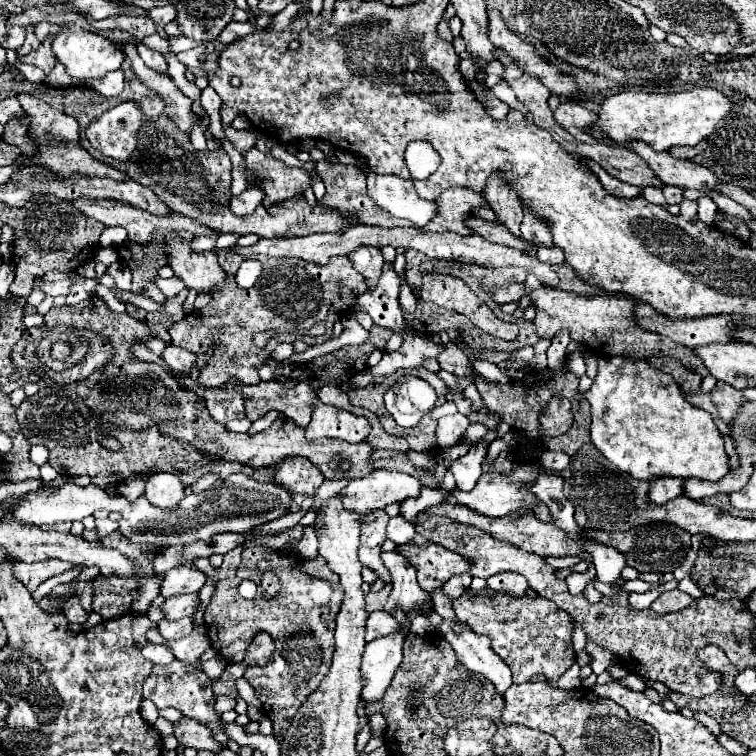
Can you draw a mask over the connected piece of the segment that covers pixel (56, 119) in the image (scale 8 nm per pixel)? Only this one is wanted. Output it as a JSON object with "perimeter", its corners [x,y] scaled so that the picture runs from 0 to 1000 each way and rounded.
{"perimeter":[[[26,123],[21,126],[32,147],[42,155],[42,168],[37,168],[37,179],[42,179],[42,187],[48,187],[48,200],[42,205],[26,205],[21,210],[21,221],[63,221],[74,231],[74,237],[90,237],[90,231],[111,231],[116,237],[132,234],[132,237],[148,237],[148,239],[169,239],[169,234],[132,213],[127,213],[111,194],[106,194],[106,179],[103,179],[103,163],[98,155],[79,149],[77,144],[66,142],[56,131],[40,126],[40,123]]]}

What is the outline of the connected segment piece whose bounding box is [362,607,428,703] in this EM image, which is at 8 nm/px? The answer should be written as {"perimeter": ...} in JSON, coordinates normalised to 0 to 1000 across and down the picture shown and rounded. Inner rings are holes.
{"perimeter":[[[550,803],[550,808],[537,808],[532,824],[526,824],[526,832],[521,837],[484,851],[481,869],[479,869],[479,890],[481,890],[479,925],[484,930],[492,930],[508,922],[508,914],[516,906],[532,874],[532,853],[534,853],[537,837],[545,821],[556,813],[566,813],[566,808],[556,808],[556,803]]]}

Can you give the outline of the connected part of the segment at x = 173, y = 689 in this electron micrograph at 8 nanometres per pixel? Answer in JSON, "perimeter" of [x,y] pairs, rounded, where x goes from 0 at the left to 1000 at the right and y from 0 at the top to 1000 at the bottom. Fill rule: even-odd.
{"perimeter":[[[228,874],[225,880],[206,880],[198,890],[198,896],[190,901],[190,925],[201,927],[209,938],[220,938],[220,935],[230,935],[235,940],[241,940],[246,948],[254,948],[265,956],[270,956],[272,962],[280,964],[283,978],[291,983],[302,983],[302,972],[296,972],[294,962],[291,962],[291,948],[283,943],[283,917],[278,909],[278,898],[270,890],[262,888],[249,888],[249,880],[243,880],[241,874]]]}

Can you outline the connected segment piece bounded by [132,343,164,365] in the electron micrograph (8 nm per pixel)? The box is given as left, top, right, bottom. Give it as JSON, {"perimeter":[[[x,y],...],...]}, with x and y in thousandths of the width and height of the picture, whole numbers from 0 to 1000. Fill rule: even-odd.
{"perimeter":[[[179,454],[175,458],[175,468],[177,472],[183,474],[188,478],[204,479],[204,480],[214,480],[217,483],[217,478],[208,472],[198,462],[185,454]]]}

